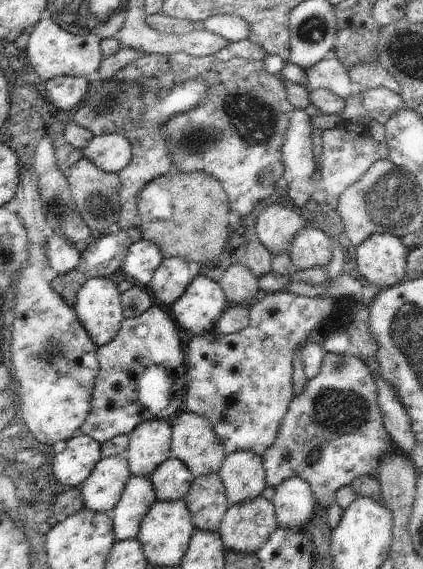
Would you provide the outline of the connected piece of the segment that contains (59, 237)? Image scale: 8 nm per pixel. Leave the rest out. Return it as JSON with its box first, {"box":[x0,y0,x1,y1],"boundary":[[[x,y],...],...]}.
{"box":[46,234,81,276],"boundary":[[[53,234],[46,245],[49,266],[59,276],[69,274],[73,268],[79,266],[81,249],[75,248],[71,242],[67,242],[63,234]]]}

